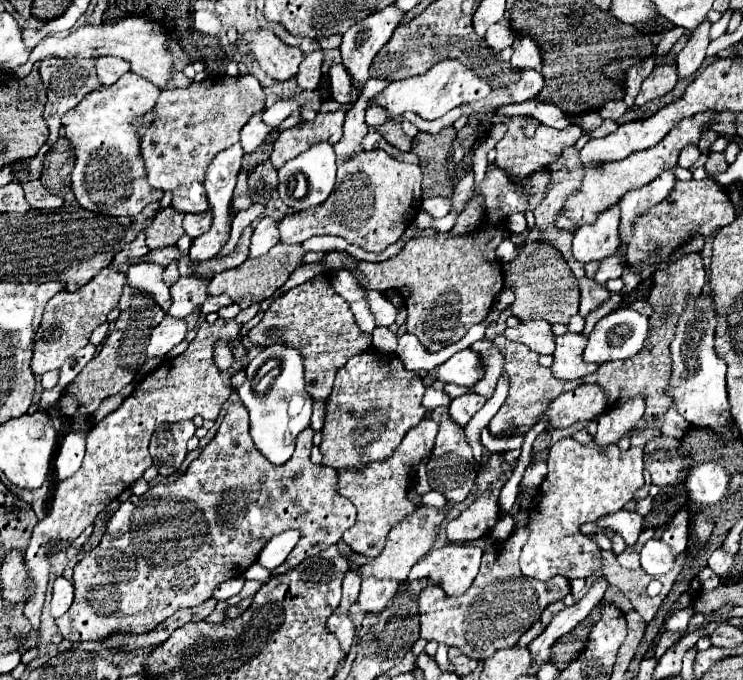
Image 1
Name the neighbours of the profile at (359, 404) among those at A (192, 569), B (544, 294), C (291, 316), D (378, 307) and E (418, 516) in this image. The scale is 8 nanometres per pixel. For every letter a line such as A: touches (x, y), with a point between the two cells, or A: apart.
A: touches (329, 466)
B: apart
C: touches (341, 366)
D: apart
E: apart

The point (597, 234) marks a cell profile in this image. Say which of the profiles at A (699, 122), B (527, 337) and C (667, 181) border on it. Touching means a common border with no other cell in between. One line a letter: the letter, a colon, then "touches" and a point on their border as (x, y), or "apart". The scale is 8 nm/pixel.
A: touches (596, 218)
B: apart
C: touches (619, 222)

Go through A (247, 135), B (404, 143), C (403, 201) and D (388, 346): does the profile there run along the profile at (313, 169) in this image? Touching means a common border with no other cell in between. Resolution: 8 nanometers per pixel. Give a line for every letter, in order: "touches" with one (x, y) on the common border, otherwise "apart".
A: apart
B: apart
C: touches (328, 196)
D: apart

